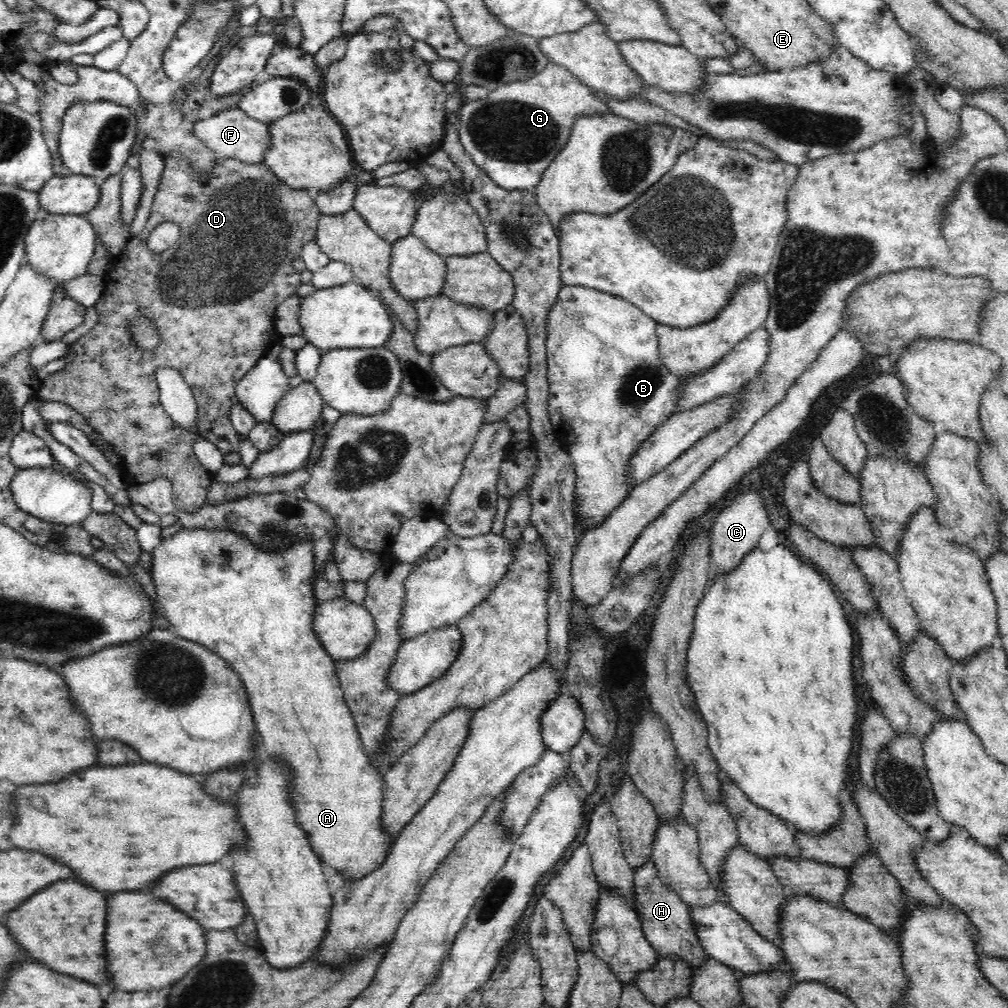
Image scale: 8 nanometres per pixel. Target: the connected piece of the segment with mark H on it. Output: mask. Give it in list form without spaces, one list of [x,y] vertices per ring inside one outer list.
[[[650,858],[643,865],[634,869],[635,905],[633,909],[639,914],[642,930],[658,955],[678,957],[686,961],[690,968],[699,967],[710,957],[699,943],[694,921],[689,913],[688,903],[678,893],[669,889],[659,877],[655,862]]]

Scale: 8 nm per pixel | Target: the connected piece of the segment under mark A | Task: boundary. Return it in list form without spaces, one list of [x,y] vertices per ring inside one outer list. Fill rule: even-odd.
[[[180,528],[173,534],[166,534],[162,542],[152,550],[152,569],[150,574],[154,579],[156,600],[162,604],[164,615],[168,619],[167,627],[172,628],[177,635],[186,640],[192,640],[210,649],[210,651],[221,656],[238,674],[248,693],[248,700],[255,727],[261,739],[262,759],[282,759],[290,771],[292,771],[292,782],[290,782],[290,801],[296,811],[296,820],[299,826],[308,833],[310,845],[320,860],[330,864],[334,870],[342,874],[344,882],[355,881],[369,872],[372,872],[389,855],[395,838],[388,836],[382,828],[381,814],[383,801],[383,775],[375,770],[369,761],[367,751],[363,749],[358,729],[351,715],[350,708],[343,698],[343,690],[340,687],[338,677],[335,675],[335,660],[326,652],[322,643],[316,638],[313,629],[314,612],[318,604],[313,593],[316,582],[314,572],[313,540],[302,540],[292,544],[290,548],[280,548],[280,551],[266,552],[256,548],[247,538],[241,534],[234,534],[231,530],[202,530],[201,528]]]

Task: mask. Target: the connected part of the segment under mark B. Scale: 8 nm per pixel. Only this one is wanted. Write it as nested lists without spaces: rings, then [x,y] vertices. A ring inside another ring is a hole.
[[[563,284],[559,288],[557,299],[549,310],[546,322],[546,355],[547,355],[547,379],[549,382],[549,400],[548,412],[554,432],[559,438],[566,451],[572,457],[576,469],[575,482],[575,516],[576,528],[580,527],[584,533],[597,524],[600,524],[627,496],[636,486],[629,482],[627,468],[631,456],[638,450],[643,440],[662,423],[665,423],[675,412],[673,404],[677,401],[679,395],[679,378],[670,369],[665,366],[659,357],[658,335],[656,334],[657,322],[650,318],[645,312],[634,306],[628,300],[607,293],[595,288],[588,288],[578,285]]]

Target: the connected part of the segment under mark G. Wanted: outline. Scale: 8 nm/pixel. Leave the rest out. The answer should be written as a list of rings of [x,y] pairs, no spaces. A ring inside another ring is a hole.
[[[549,62],[542,72],[523,82],[514,82],[494,90],[488,98],[478,102],[465,100],[456,114],[459,116],[457,131],[464,151],[473,163],[502,188],[508,190],[533,190],[546,167],[566,146],[574,121],[578,115],[590,116],[612,113],[604,101],[594,95],[594,90],[578,81],[570,71]]]

